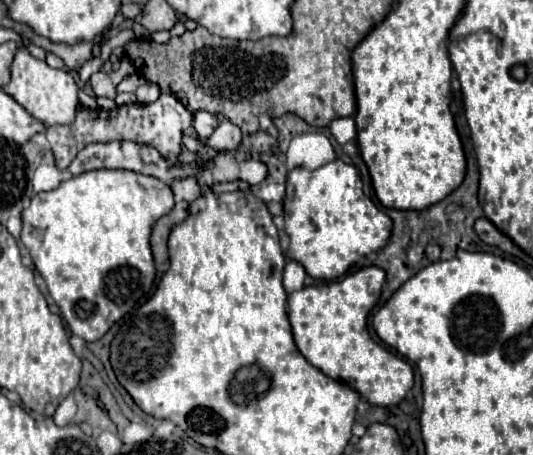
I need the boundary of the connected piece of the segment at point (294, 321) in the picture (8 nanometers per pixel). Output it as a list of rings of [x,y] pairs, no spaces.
[[[364,267],[340,281],[304,287],[288,297],[288,317],[298,351],[314,367],[354,387],[370,405],[390,407],[398,405],[412,389],[414,373],[404,359],[374,343],[366,329],[366,317],[380,297],[382,283],[384,271],[380,267]]]

